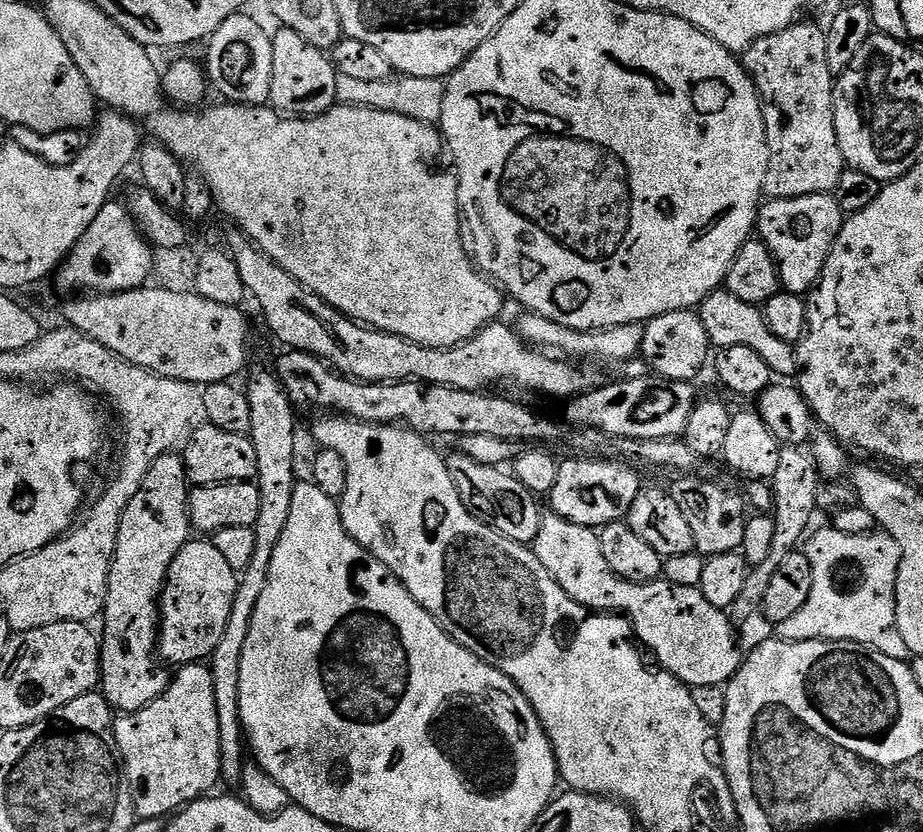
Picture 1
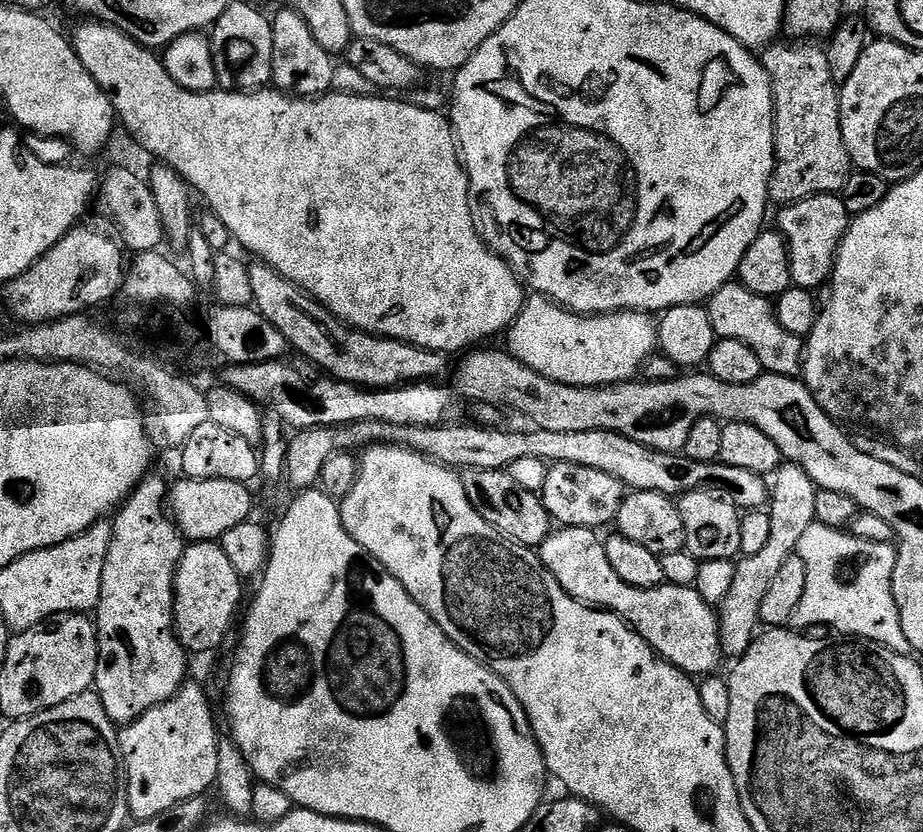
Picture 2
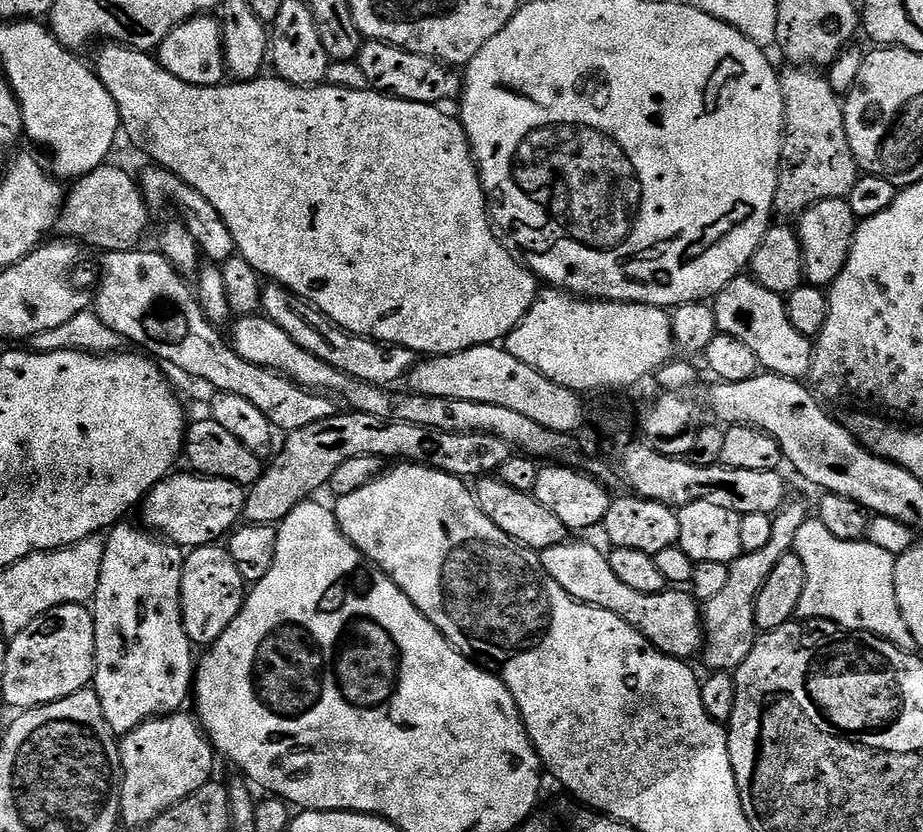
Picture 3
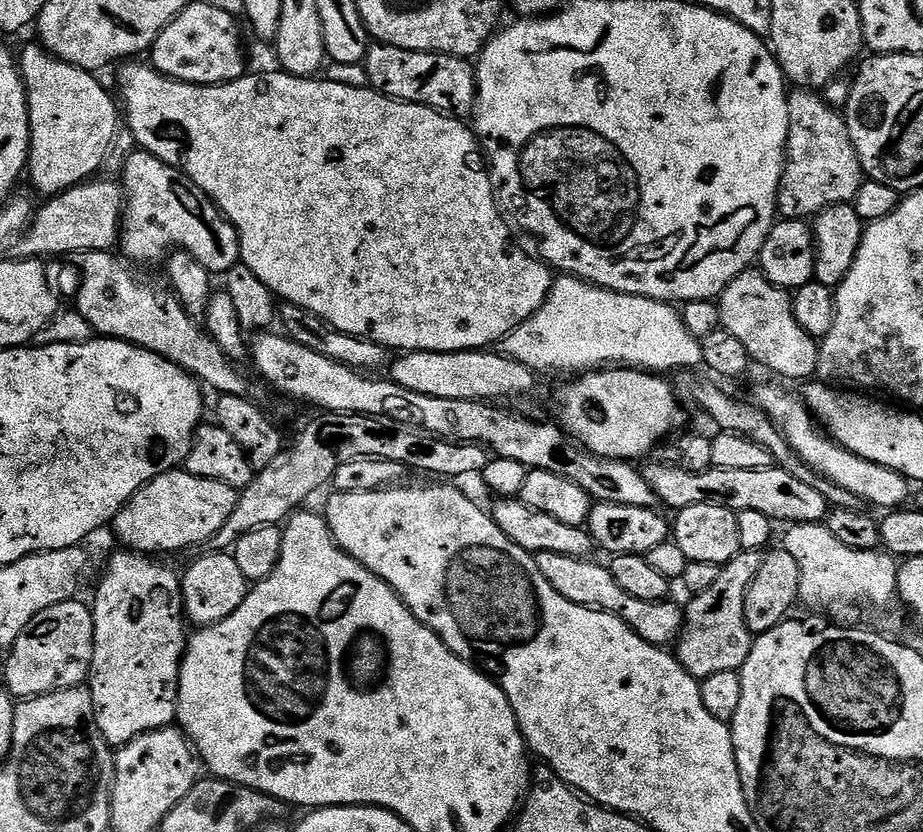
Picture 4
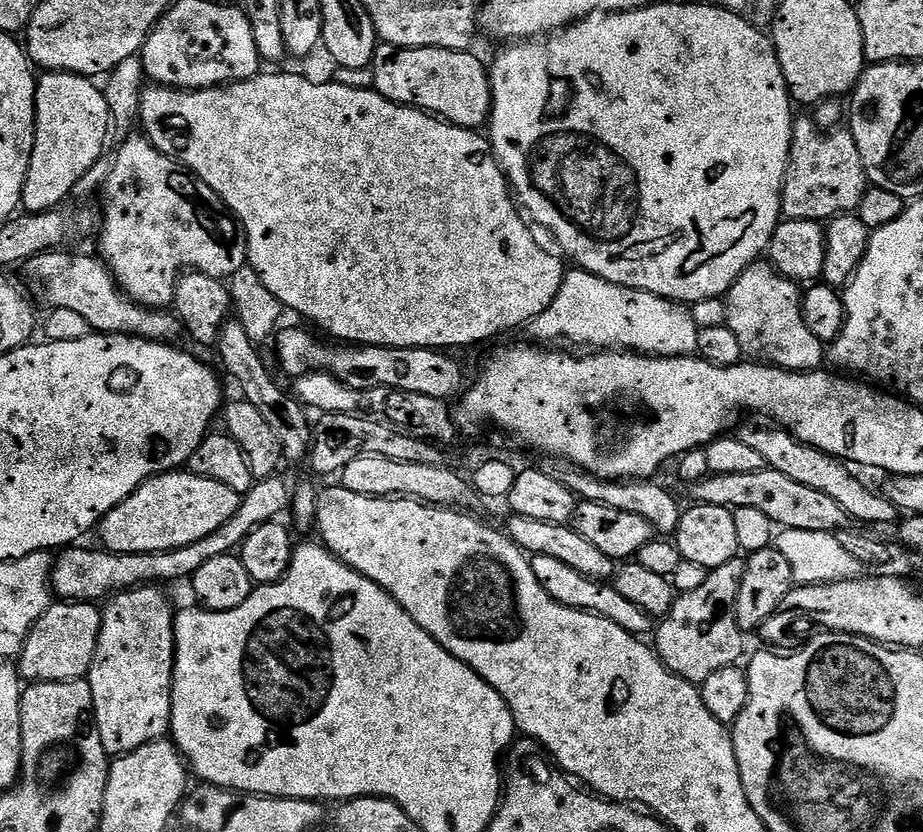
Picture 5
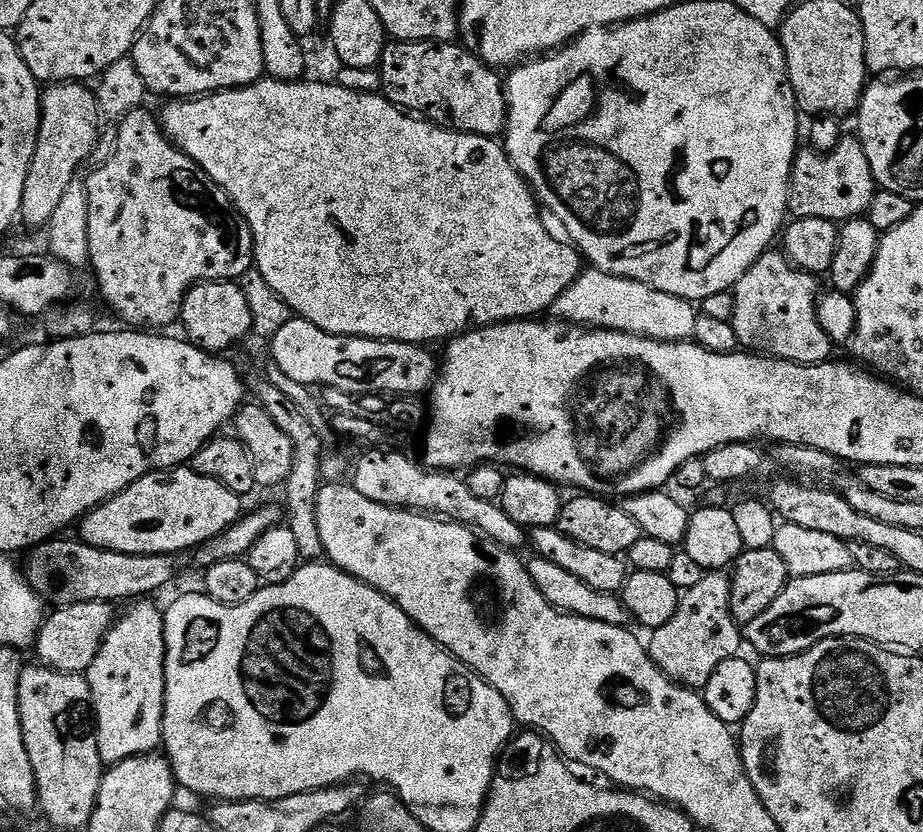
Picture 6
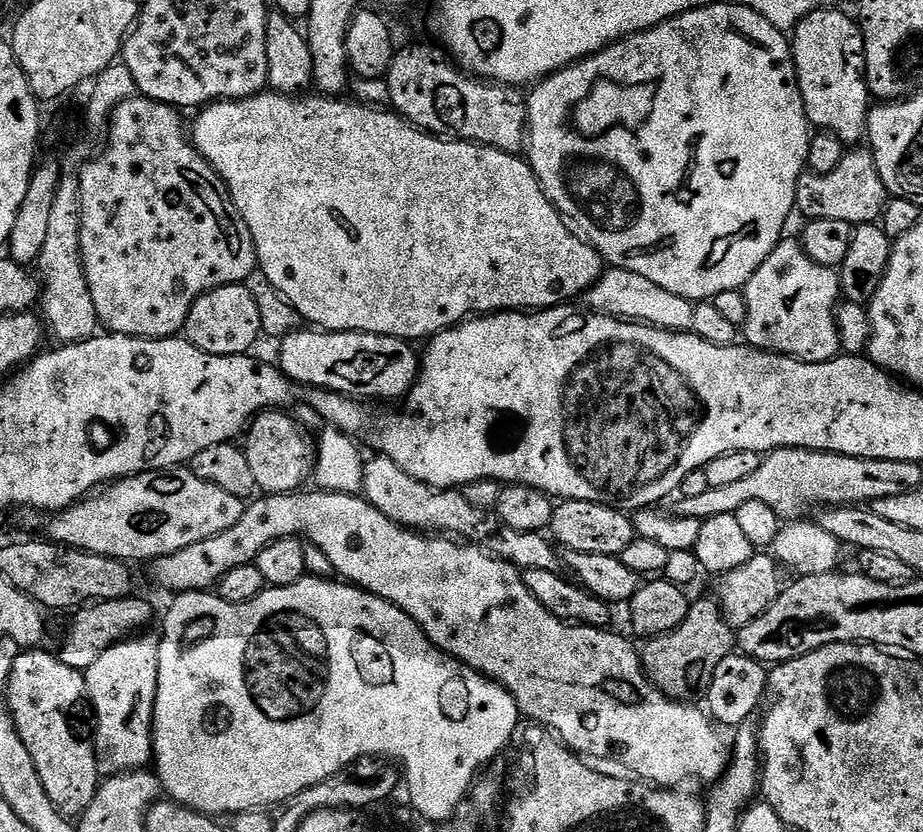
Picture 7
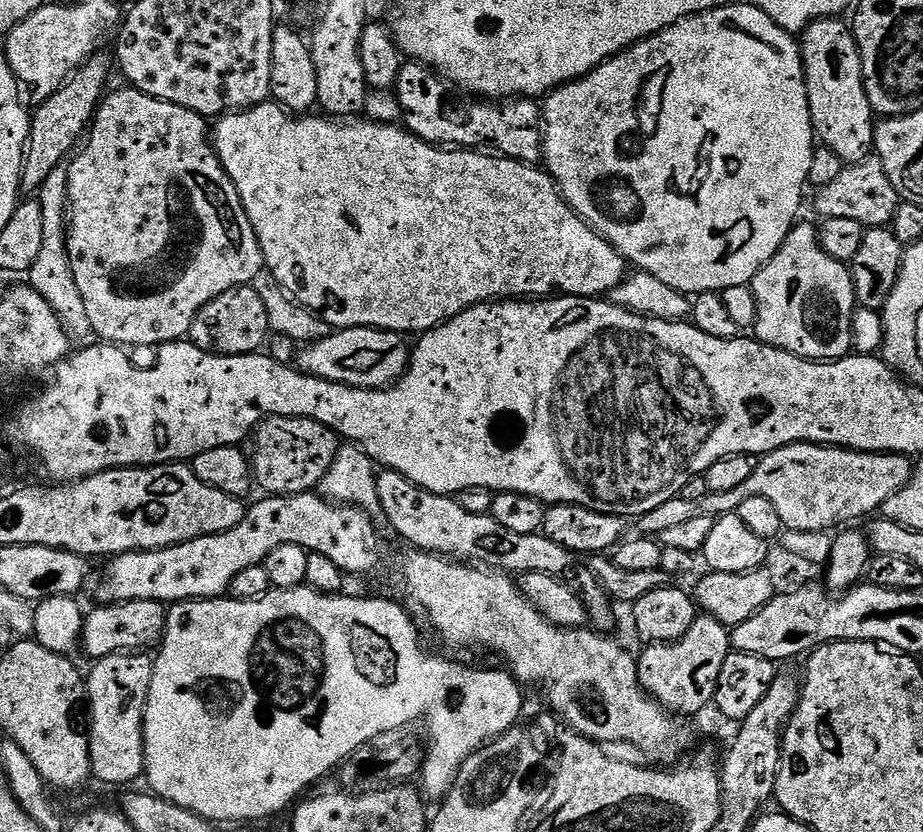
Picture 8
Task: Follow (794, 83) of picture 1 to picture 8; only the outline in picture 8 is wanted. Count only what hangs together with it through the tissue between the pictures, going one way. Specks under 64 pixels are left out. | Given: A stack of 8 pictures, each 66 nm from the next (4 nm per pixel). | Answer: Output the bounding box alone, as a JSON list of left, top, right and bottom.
[815,154,902,230]

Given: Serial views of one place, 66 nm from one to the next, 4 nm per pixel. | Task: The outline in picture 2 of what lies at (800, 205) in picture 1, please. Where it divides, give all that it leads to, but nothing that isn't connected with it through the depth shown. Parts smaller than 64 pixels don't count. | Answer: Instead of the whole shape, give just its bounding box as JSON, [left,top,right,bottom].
[778,195,850,289]

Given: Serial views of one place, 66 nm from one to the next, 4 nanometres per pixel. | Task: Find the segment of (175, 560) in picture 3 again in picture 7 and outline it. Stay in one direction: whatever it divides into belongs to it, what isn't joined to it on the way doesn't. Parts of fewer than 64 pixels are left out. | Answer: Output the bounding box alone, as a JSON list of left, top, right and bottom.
[84,634,160,777]

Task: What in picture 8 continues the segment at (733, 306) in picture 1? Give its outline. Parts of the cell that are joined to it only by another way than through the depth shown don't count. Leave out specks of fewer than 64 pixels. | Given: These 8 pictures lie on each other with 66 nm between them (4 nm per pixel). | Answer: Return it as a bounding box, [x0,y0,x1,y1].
[750,222,858,362]

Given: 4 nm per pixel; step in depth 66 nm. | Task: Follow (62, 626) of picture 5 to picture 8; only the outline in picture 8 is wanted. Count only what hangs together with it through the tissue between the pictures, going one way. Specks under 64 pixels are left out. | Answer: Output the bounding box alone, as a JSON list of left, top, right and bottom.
[80,600,168,662]

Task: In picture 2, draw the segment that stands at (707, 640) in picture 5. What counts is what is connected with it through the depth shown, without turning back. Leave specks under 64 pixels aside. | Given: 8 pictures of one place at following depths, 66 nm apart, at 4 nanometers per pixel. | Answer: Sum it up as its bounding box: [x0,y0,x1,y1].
[718,463,818,658]

